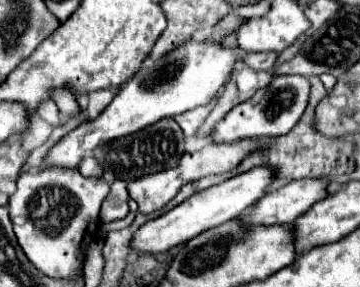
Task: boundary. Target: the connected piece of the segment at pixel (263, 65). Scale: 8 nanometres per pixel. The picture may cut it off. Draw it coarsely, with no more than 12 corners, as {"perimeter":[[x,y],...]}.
{"perimeter":[[247,53],[243,63],[255,71],[273,67],[275,53]]}

